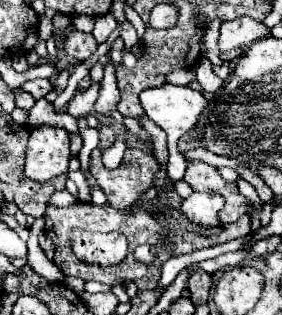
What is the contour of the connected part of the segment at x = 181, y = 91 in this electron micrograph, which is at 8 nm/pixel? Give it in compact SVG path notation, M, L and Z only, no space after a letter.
M165 83L163 87L155 87L155 89L145 89L141 95L139 95L139 101L141 101L141 107L145 111L145 115L155 123L159 125L165 133L167 133L167 143L169 143L169 163L167 163L167 177L171 179L179 179L183 177L183 171L185 171L185 159L175 159L175 157L181 157L179 151L177 151L177 141L179 137L183 137L189 129L193 129L199 121L199 115L205 111L207 107L207 101L205 97L199 93L199 91L193 91L189 87L181 87L181 85L171 85L171 83Z

